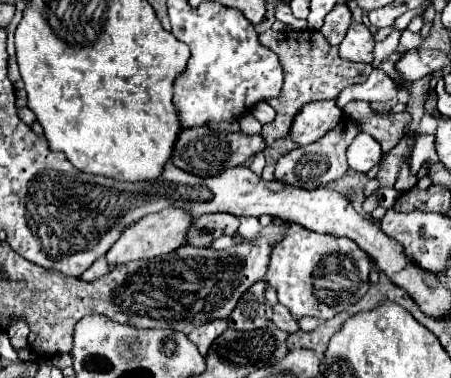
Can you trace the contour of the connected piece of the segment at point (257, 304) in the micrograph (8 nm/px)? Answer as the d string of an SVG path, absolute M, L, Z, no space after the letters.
M255 283L231 313L229 327L235 331L255 331L269 325L265 317L265 283Z

